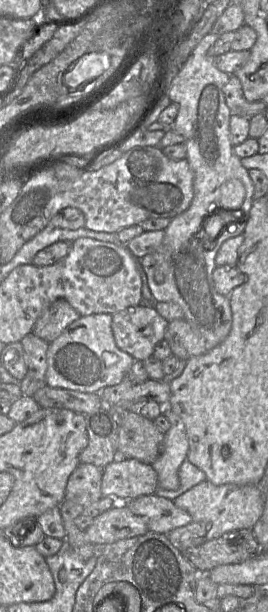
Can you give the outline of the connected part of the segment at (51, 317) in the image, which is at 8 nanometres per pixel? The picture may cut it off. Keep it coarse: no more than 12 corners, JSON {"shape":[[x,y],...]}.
{"shape":[[67,300],[41,312],[32,333],[51,343],[80,316]]}

